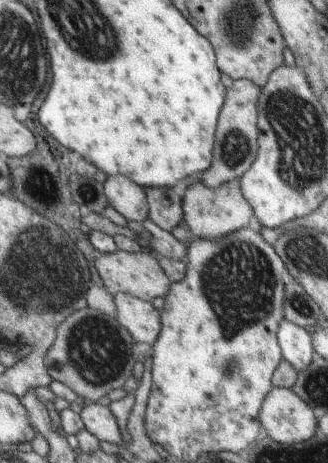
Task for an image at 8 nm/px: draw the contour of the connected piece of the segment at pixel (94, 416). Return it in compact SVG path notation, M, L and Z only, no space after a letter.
M90 402L90 405L83 405L80 417L85 430L97 440L117 446L124 443L120 428L109 407Z

